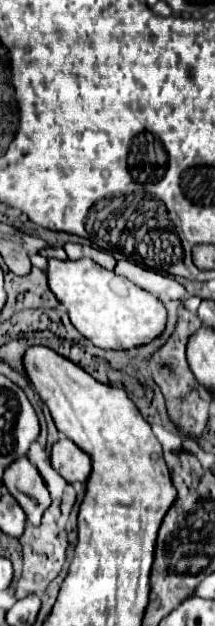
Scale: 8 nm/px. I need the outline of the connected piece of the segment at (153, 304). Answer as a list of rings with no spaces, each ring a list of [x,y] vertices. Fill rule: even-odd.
[[[92,259],[78,261],[48,261],[48,285],[56,299],[68,309],[72,325],[96,347],[104,351],[132,351],[158,339],[166,329],[166,307],[152,293],[140,289],[126,277],[116,275],[94,263]]]

